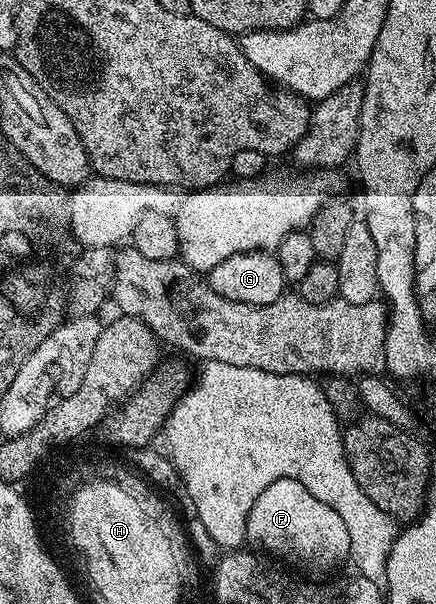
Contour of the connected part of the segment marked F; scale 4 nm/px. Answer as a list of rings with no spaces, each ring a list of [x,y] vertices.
[[[289,477],[270,483],[258,495],[254,507],[250,507],[246,537],[266,552],[312,573],[328,573],[350,557],[350,535],[346,523],[342,523],[342,515],[322,503],[322,499],[310,495],[300,481]]]

